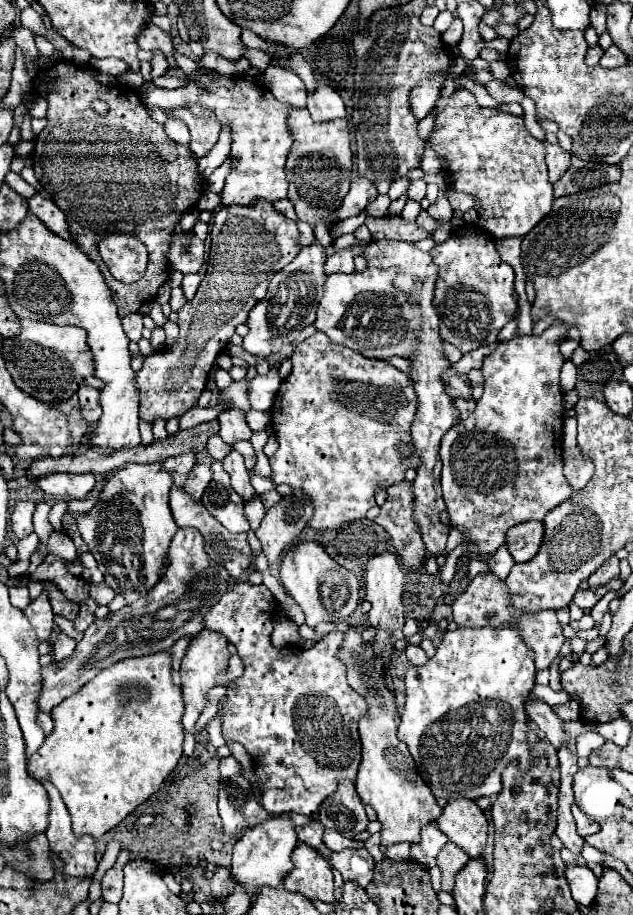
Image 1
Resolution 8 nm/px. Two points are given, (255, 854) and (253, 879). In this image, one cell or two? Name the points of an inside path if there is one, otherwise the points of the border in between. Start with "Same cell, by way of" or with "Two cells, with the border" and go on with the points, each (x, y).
Same cell, by way of (253, 867)

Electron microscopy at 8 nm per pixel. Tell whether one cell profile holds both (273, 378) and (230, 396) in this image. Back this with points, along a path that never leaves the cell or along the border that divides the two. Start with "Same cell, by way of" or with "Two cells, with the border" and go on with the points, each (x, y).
Two cells, with the border (252, 408), (248, 397), (248, 387), (250, 381), (253, 380), (255, 376), (258, 375)

